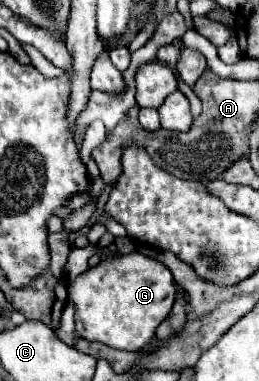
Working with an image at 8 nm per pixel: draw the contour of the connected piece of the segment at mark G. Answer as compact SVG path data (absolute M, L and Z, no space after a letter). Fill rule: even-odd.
M129 252L101 260L95 268L79 274L67 292L75 304L75 328L81 338L137 352L151 342L157 326L171 312L177 288L167 266L141 252Z

